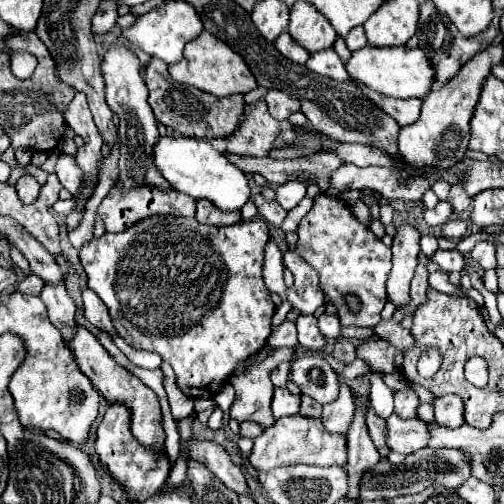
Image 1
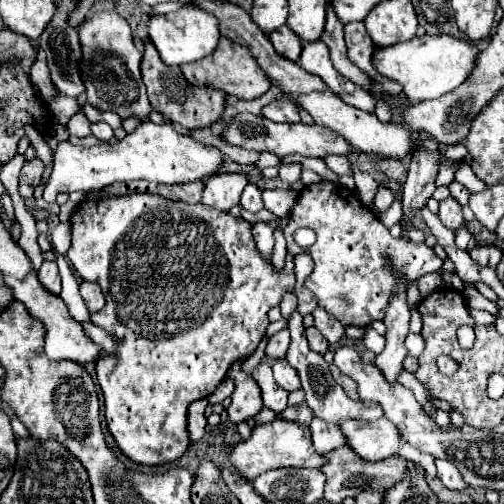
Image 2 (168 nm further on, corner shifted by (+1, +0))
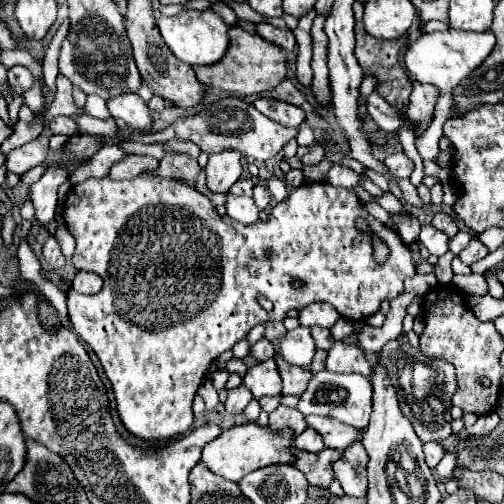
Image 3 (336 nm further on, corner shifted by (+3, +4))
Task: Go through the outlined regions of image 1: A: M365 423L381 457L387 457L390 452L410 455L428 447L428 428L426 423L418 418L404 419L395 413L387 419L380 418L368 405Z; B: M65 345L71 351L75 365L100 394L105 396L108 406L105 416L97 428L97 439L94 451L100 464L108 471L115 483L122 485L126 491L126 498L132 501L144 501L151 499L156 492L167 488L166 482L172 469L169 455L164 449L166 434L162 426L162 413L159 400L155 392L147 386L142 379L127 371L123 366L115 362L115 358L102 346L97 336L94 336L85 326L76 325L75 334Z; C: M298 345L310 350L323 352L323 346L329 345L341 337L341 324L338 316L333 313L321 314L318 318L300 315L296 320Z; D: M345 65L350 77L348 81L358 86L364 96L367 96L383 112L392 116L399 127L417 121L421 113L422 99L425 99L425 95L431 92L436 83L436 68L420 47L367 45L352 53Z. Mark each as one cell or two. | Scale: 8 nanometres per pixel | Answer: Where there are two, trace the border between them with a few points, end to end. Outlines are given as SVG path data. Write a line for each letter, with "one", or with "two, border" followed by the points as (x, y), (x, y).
A: two, border (386, 419), (384, 441), (385, 446), (390, 451)
B: two, border (109, 403), (121, 401), (129, 408), (131, 412), (131, 432), (142, 445), (163, 449)
C: two, border (317, 318), (318, 330), (330, 342)
D: two, border (350, 79), (385, 95), (391, 95), (396, 98), (418, 97), (421, 99)

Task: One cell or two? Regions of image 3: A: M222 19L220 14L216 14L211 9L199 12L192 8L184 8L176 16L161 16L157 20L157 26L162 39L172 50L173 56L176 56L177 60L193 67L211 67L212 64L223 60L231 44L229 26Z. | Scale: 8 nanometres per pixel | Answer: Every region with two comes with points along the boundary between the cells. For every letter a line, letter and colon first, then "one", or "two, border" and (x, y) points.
A: one

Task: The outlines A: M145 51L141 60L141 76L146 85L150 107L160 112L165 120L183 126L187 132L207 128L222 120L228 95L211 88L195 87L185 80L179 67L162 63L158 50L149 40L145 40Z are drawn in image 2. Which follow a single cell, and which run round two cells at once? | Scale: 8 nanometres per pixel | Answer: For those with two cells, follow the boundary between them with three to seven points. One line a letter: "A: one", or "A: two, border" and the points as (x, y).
A: one

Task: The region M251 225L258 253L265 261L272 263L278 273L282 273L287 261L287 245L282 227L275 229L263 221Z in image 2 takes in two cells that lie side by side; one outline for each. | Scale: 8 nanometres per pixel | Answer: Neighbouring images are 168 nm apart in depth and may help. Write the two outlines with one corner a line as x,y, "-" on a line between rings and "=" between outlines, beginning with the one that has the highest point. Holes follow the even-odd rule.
260,221
252,223
253,238
258,249
258,253
262,255
265,261
271,263
273,258
273,250
275,245
274,229
270,223
=
282,227
274,229
274,239
275,245
271,263
278,273
282,273
285,267
285,261
287,261
287,245

